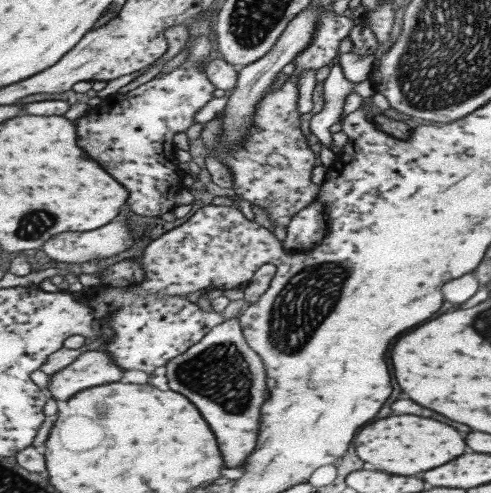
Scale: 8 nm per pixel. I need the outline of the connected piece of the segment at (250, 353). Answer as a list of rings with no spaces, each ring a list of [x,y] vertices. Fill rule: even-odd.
[[[241,313],[213,328],[205,338],[166,366],[170,388],[191,396],[219,436],[227,466],[239,468],[255,452],[261,430],[261,406],[271,398],[267,370],[259,353],[251,348],[239,320]]]

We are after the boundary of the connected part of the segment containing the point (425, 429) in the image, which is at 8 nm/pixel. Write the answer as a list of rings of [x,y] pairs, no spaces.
[[[399,414],[375,420],[373,424],[363,426],[359,432],[359,440],[355,440],[355,454],[359,460],[371,464],[375,470],[397,474],[397,476],[411,476],[415,472],[425,472],[435,466],[441,466],[465,450],[463,436],[447,424],[435,422],[431,418]]]

